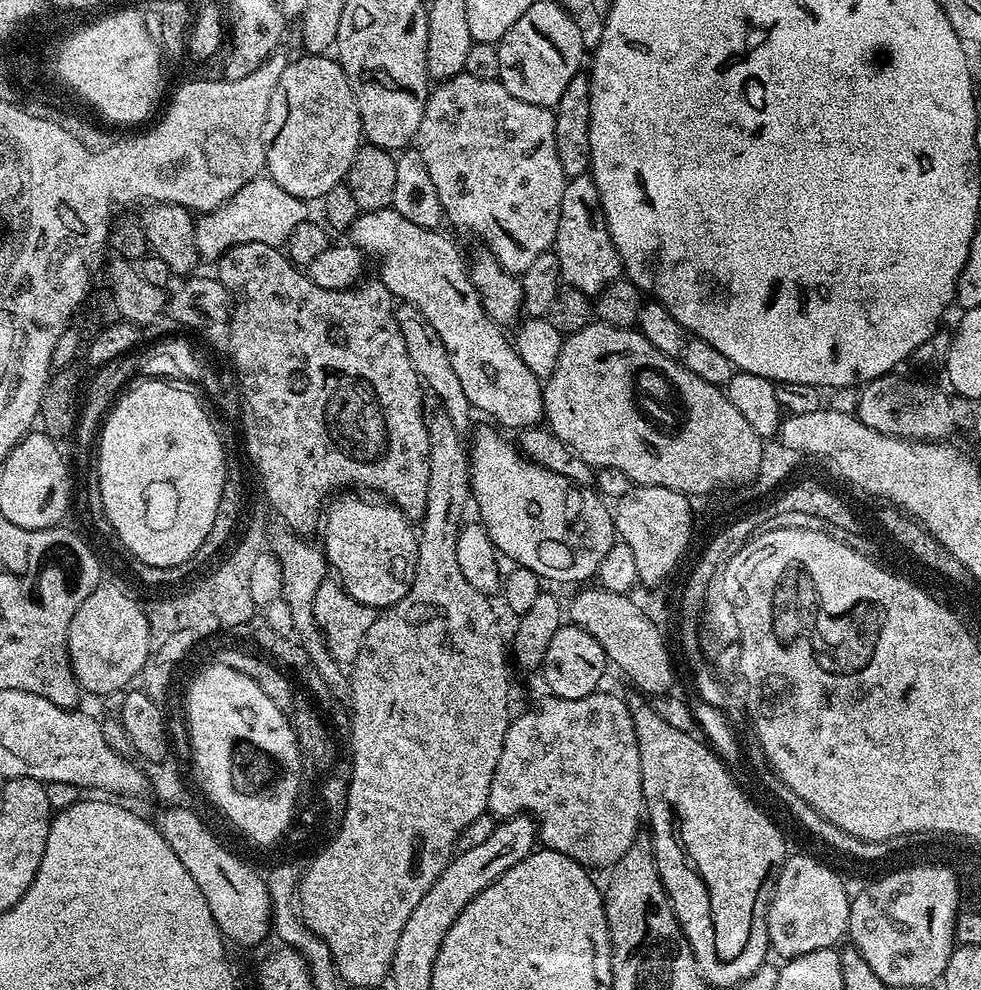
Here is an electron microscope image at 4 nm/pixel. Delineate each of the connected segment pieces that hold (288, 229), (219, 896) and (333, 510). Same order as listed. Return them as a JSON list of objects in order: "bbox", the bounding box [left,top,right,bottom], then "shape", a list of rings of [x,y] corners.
[{"bbox":[195,174,309,261],"shape":[[[267,174],[255,176],[238,194],[234,194],[222,206],[215,208],[213,212],[205,212],[195,217],[196,222],[196,245],[201,257],[205,261],[219,261],[226,250],[238,246],[242,242],[262,242],[263,244],[275,244],[277,246],[287,245],[290,234],[294,234],[294,226],[298,226],[303,220],[309,219],[309,205],[305,201],[299,200],[294,194],[286,194],[278,182],[274,182]]]},{"bbox":[155,809,271,948],"shape":[[[162,809],[155,815],[157,830],[162,834],[162,838],[166,838],[166,842],[170,842],[170,850],[178,854],[178,862],[182,862],[186,870],[190,870],[190,878],[198,882],[198,890],[202,890],[202,898],[206,898],[206,906],[210,906],[210,914],[214,914],[214,922],[224,935],[225,941],[232,943],[233,940],[236,944],[245,944],[246,947],[252,948],[270,936],[267,916],[271,904],[256,876],[222,851],[188,812]]]},{"bbox":[322,494,420,610],"shape":[[[344,494],[336,498],[341,500],[333,499],[327,505],[322,516],[322,549],[331,571],[337,572],[335,575],[345,591],[358,602],[383,610],[397,604],[406,590],[410,590],[420,538],[413,521],[401,508],[380,498],[363,500],[360,496],[363,495]]]}]

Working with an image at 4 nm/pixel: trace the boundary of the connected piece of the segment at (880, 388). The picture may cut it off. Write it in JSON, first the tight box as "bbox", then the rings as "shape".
{"bbox":[855,374,957,441],"shape":[[[901,374],[880,376],[859,389],[859,404],[855,415],[872,430],[882,434],[902,436],[910,440],[943,441],[957,427],[951,416],[951,402],[947,391],[935,388],[924,380],[907,380]]]}

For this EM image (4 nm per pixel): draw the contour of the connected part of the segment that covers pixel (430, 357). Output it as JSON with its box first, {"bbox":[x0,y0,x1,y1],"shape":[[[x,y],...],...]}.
{"bbox":[395,305,474,436],"shape":[[[401,305],[395,313],[399,329],[402,330],[403,341],[406,342],[407,353],[410,354],[411,364],[419,374],[421,381],[429,388],[430,392],[432,390],[443,402],[443,413],[450,418],[454,430],[457,430],[461,436],[467,435],[473,427],[472,416],[474,417],[474,412],[465,390],[462,389],[462,382],[459,381],[458,374],[455,373],[450,362],[442,338],[438,337],[431,324],[427,323],[420,312],[411,305]]]}

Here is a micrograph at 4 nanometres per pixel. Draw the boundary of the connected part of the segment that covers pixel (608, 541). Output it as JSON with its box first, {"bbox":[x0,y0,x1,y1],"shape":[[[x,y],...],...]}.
{"bbox":[469,425,616,584],"shape":[[[493,425],[479,426],[473,431],[474,436],[471,444],[469,445],[469,466],[471,468],[471,482],[469,484],[470,494],[474,503],[478,508],[480,514],[479,519],[484,528],[490,534],[491,540],[494,542],[497,551],[503,556],[507,556],[512,559],[513,563],[516,563],[519,567],[532,569],[536,574],[541,576],[541,579],[545,581],[552,580],[554,582],[578,582],[577,584],[585,583],[590,577],[592,579],[597,575],[600,564],[609,553],[610,546],[616,543],[615,535],[615,517],[613,511],[608,508],[605,499],[596,493],[593,489],[579,486],[573,483],[572,480],[566,478],[564,475],[556,474],[552,470],[548,470],[543,465],[537,463],[534,460],[529,459],[522,453],[519,447],[512,441],[508,442],[502,435],[498,434],[498,431]]]}

